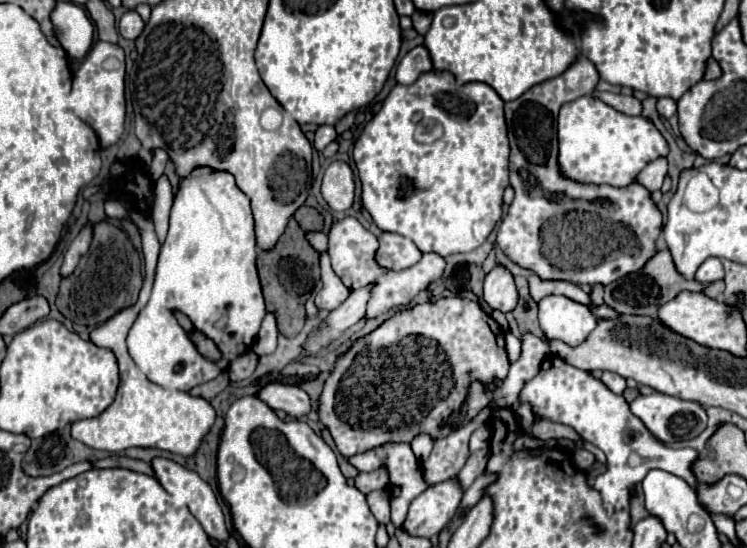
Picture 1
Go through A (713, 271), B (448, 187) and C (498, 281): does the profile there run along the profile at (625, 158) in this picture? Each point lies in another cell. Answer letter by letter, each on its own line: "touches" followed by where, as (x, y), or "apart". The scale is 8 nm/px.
A: apart
B: apart
C: apart

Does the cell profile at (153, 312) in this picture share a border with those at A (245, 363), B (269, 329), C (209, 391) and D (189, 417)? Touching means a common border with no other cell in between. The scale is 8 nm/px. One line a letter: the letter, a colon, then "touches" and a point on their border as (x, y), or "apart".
A: touches (237, 356)
B: touches (258, 331)
C: touches (206, 381)
D: touches (132, 325)

